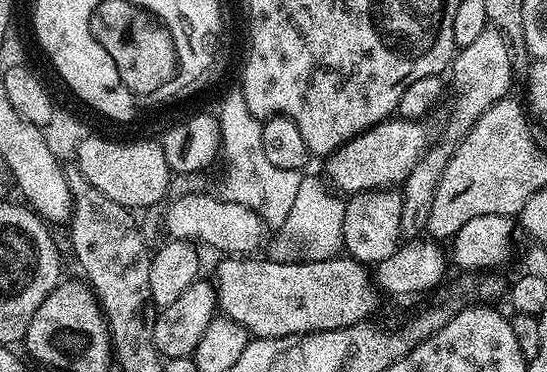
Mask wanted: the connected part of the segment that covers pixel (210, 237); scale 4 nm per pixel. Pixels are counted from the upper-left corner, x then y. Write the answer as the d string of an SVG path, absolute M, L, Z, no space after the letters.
M194 193L174 199L169 205L170 207L165 211L165 227L169 230L169 233L167 233L169 239L184 239L197 245L206 243L207 246L214 247L217 251L225 251L221 253L229 257L241 257L246 253L256 252L253 250L264 241L265 233L267 233L264 220L260 219L251 209L245 208L243 205L229 203L227 200L215 195L213 197Z

